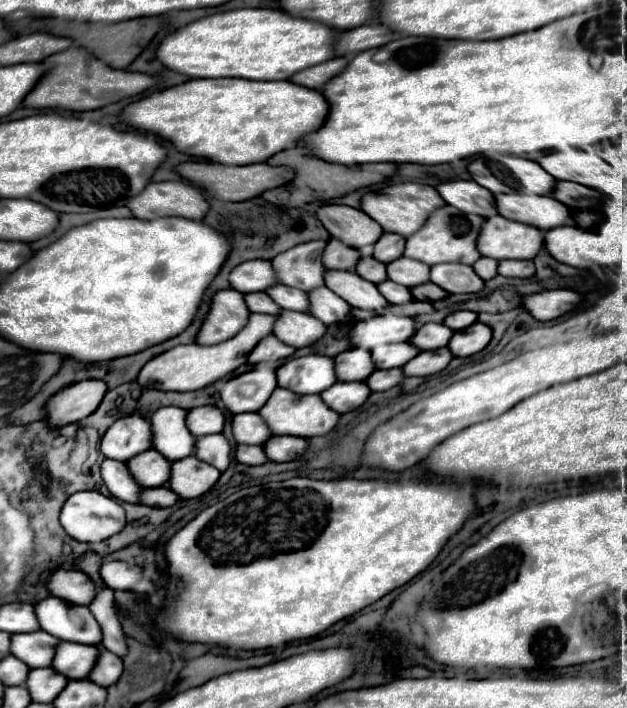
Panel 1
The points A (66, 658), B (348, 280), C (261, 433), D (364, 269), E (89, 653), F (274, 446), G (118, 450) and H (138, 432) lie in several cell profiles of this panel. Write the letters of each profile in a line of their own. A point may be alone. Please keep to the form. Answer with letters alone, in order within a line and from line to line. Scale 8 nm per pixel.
A E
B
C
D
F
G H

